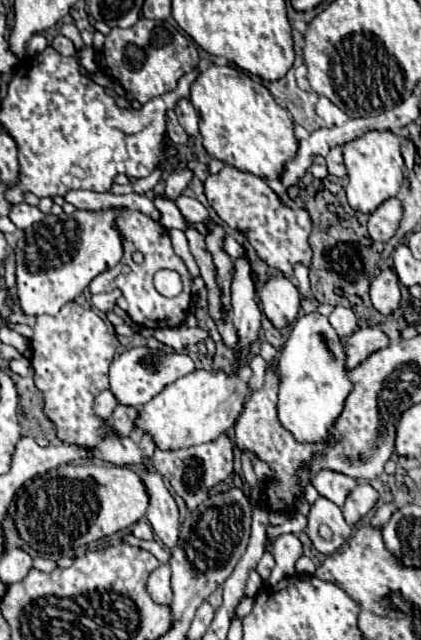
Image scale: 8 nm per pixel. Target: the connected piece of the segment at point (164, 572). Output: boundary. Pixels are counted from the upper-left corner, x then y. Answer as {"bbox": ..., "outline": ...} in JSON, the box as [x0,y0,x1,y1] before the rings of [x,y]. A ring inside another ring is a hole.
{"bbox":[148,566,172,606],"outline":[[[158,566],[148,578],[148,594],[156,604],[170,606],[172,586],[170,586],[170,566]]]}

